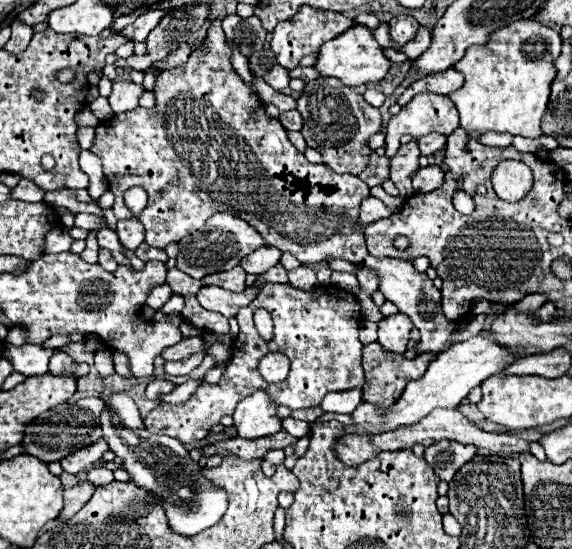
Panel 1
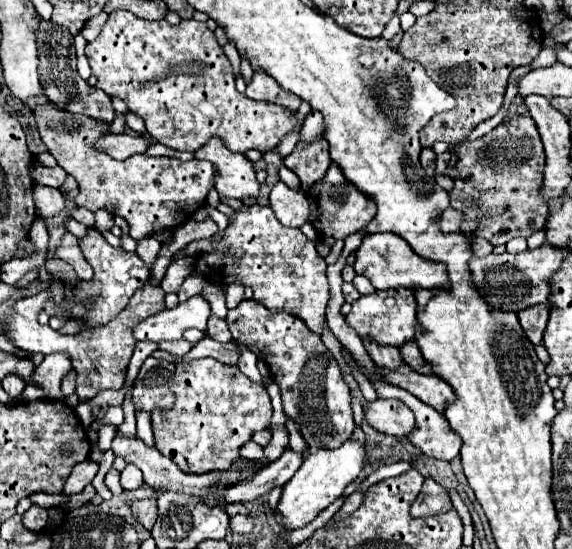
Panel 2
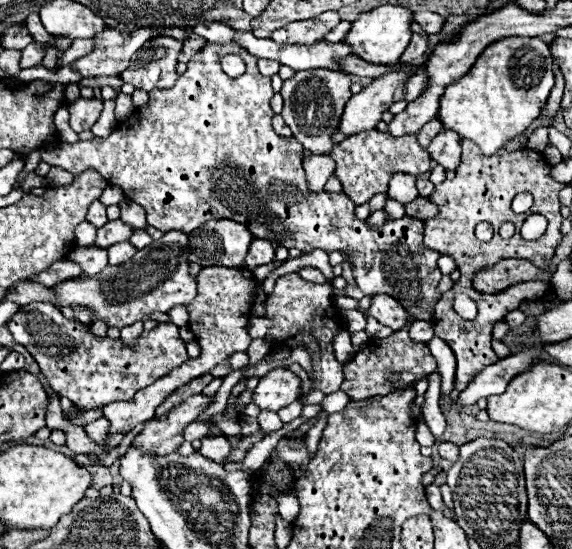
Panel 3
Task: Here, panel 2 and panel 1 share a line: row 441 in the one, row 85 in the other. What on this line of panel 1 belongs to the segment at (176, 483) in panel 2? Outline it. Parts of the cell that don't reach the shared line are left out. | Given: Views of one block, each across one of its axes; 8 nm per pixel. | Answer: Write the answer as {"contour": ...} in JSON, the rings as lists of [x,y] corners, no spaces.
{"contour":[[[114,82],[112,86],[112,94],[110,94],[110,106],[114,110],[114,114],[122,114],[122,112],[130,112],[138,106],[138,98],[144,92],[142,84],[134,84],[134,82]]]}

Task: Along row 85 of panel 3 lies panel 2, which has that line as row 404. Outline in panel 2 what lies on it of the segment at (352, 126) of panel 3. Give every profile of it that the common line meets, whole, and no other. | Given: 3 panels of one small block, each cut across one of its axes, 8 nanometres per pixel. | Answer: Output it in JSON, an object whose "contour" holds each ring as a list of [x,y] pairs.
{"contour":[[[374,400],[368,404],[366,420],[372,428],[392,436],[408,436],[416,430],[412,410],[400,400]]]}

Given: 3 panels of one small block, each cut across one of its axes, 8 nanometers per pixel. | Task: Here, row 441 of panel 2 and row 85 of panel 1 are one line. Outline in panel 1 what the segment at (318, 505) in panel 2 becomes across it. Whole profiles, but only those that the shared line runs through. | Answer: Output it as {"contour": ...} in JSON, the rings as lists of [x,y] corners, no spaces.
{"contour":[[[354,24],[338,38],[332,38],[326,44],[322,44],[314,66],[320,72],[320,76],[334,76],[348,86],[360,86],[368,82],[380,82],[388,74],[392,62],[384,56],[384,48],[376,42],[376,38],[372,36],[372,30],[366,26]]]}

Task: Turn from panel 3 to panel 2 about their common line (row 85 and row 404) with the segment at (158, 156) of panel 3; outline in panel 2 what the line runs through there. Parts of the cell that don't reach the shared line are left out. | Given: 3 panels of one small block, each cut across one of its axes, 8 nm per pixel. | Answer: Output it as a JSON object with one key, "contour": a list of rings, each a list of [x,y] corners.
{"contour":[[[214,358],[182,360],[176,364],[172,390],[176,390],[176,406],[172,410],[156,410],[152,414],[152,428],[156,448],[184,472],[206,474],[226,470],[240,456],[240,446],[256,430],[270,426],[272,404],[266,388],[250,382],[238,366],[228,366]]]}

